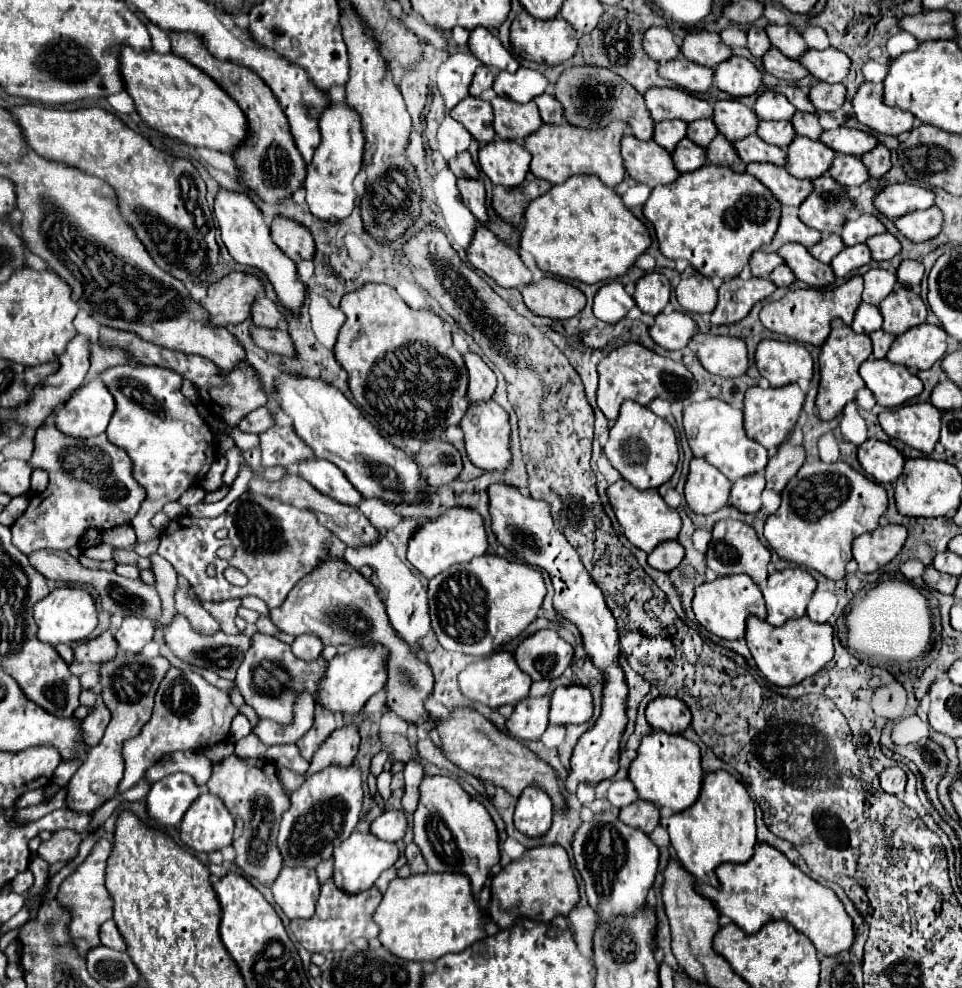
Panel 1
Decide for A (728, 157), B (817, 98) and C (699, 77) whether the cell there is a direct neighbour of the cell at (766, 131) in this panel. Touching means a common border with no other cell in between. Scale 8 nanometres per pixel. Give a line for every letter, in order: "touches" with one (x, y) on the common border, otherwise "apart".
A: apart
B: apart
C: apart

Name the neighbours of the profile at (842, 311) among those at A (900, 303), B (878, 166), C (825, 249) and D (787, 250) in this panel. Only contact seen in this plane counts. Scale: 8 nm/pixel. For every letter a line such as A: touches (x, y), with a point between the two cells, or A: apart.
A: apart
B: apart
C: apart
D: touches (816, 287)

